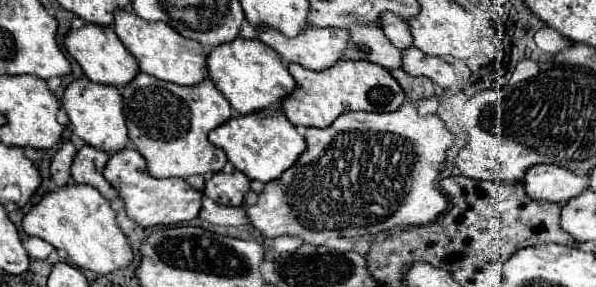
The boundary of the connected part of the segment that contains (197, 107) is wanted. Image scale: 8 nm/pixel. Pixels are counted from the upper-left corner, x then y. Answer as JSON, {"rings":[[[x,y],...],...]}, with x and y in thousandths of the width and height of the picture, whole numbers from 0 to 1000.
{"rings":[[[235,251],[221,293],[208,300],[208,397],[215,467],[225,516],[245,551],[248,592],[258,620],[315,620],[326,606],[362,606],[383,564],[372,516],[349,495],[349,460],[383,425],[389,404],[386,355],[359,307],[356,279],[332,293],[332,307],[299,307],[272,286],[252,258]]]}

